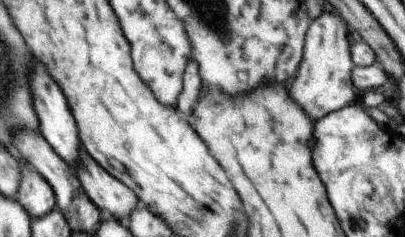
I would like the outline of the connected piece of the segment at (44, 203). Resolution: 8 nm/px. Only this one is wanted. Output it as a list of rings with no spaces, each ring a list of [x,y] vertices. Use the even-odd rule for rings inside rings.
[[[30,162],[20,165],[23,173],[17,200],[32,215],[33,219],[46,216],[57,207],[55,189]]]

